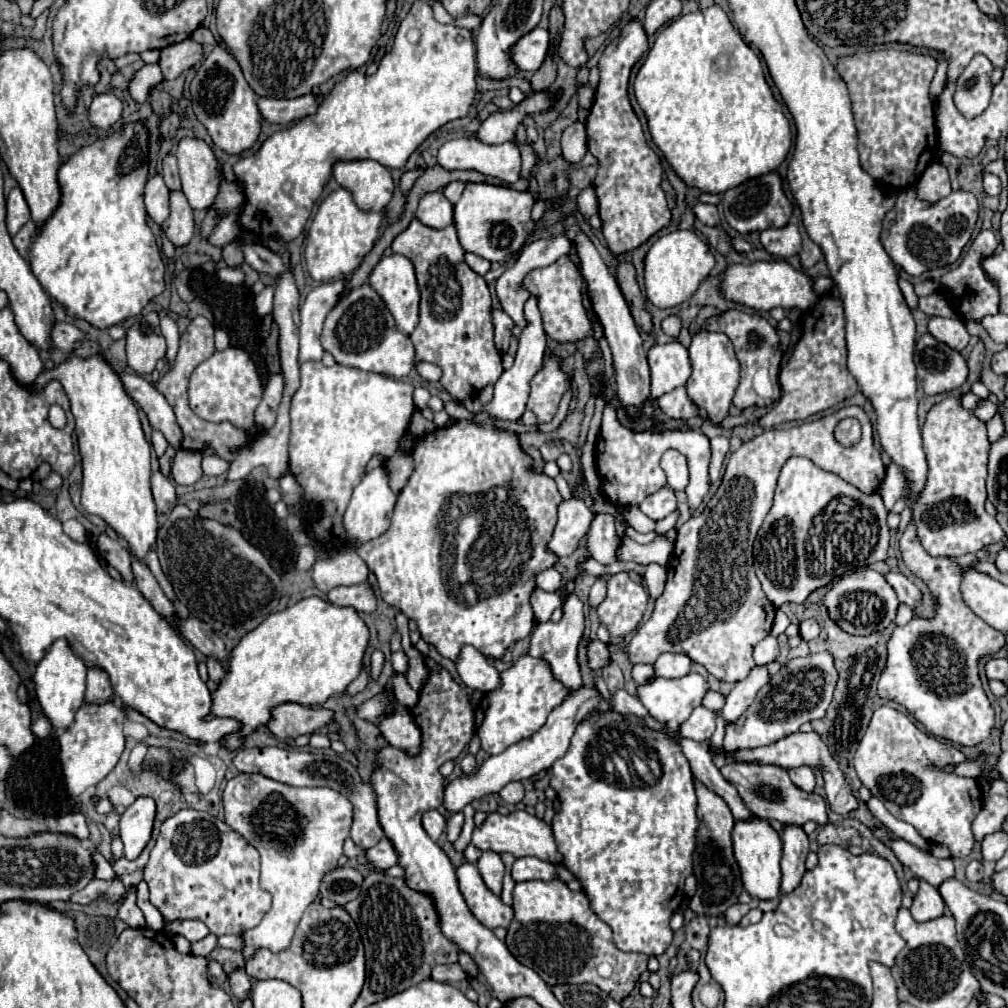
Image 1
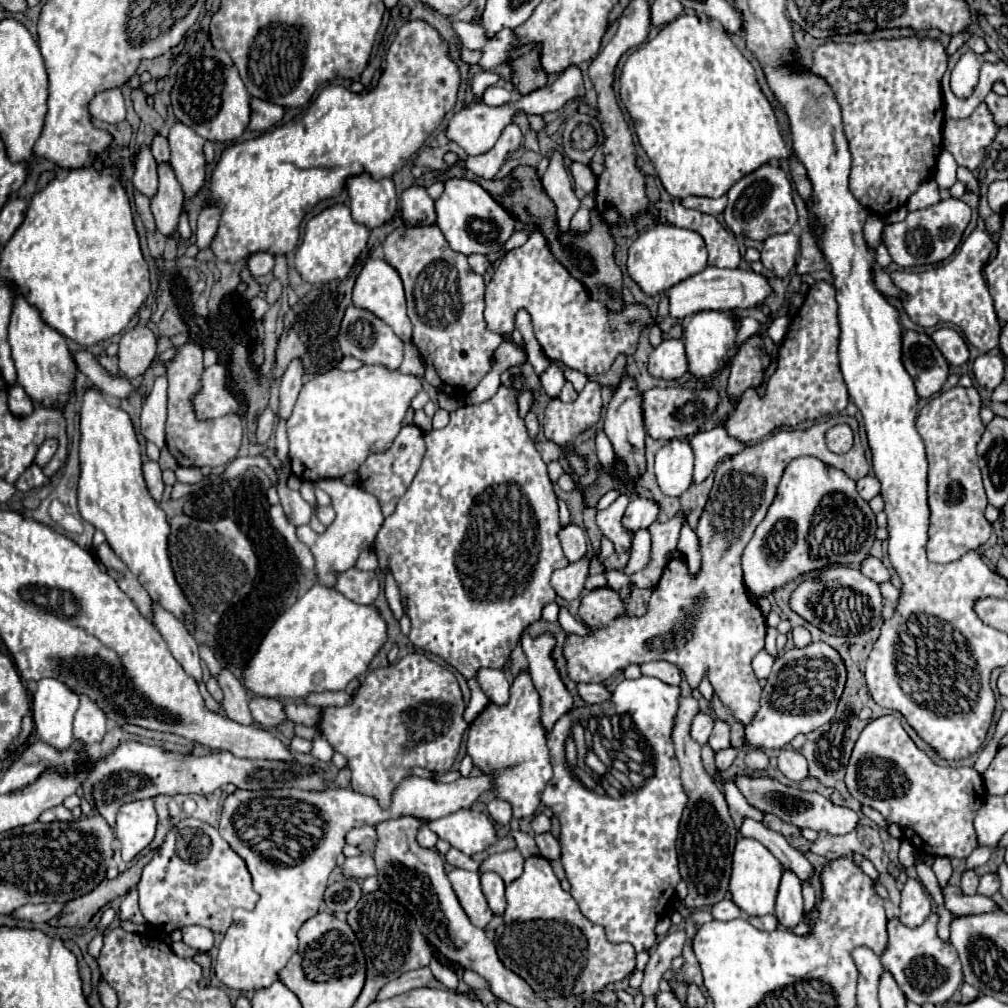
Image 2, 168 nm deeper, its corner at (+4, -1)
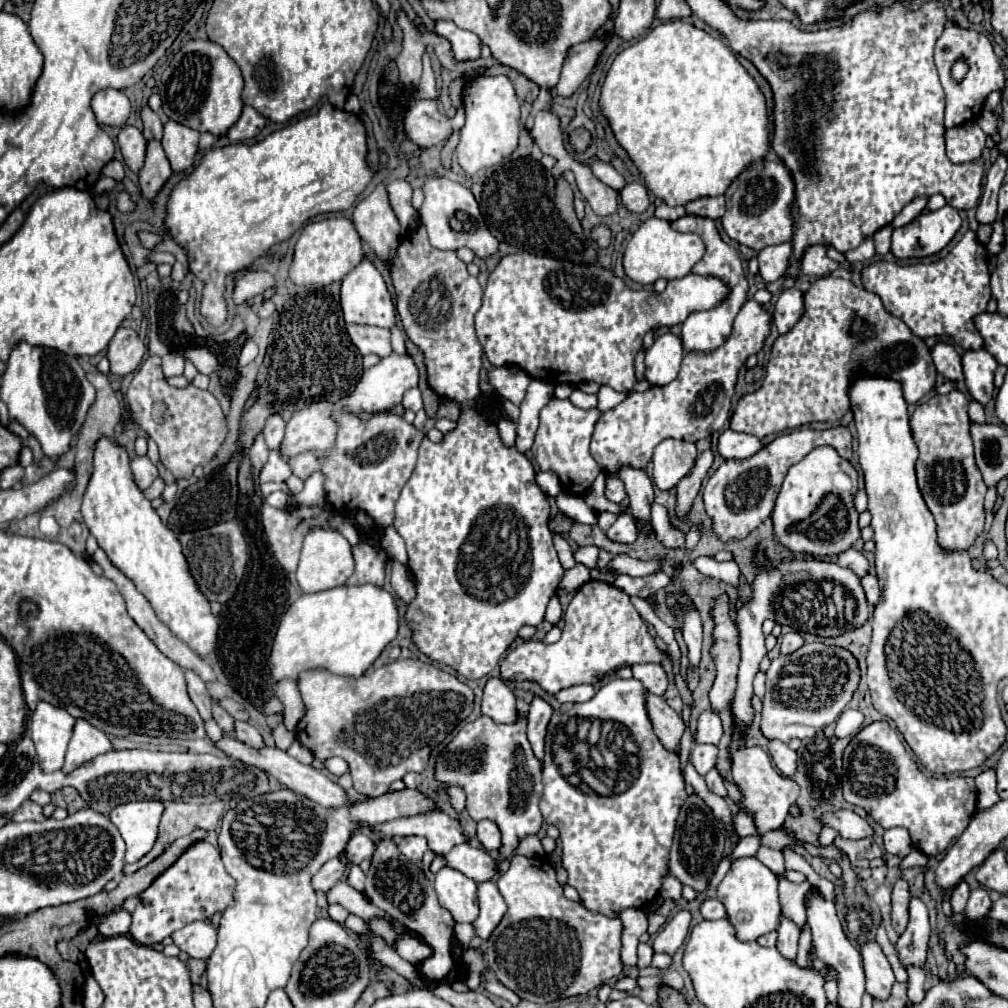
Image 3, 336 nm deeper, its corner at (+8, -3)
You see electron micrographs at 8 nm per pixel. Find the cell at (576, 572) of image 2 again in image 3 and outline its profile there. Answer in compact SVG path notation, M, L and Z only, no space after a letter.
M577 563L575 567L567 569L561 583L559 583L559 591L557 595L565 595L565 593L575 593L581 585L585 585L589 581L589 569L583 563Z

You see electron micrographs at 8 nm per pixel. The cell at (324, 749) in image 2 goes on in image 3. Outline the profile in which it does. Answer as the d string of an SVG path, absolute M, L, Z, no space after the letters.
M329 757L323 761L325 769L331 771L333 775L341 775L341 773L347 773L347 763L341 759L341 757Z

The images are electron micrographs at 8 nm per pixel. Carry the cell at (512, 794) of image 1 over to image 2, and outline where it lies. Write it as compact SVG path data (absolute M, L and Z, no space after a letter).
M493 799L489 805L487 805L487 811L489 811L489 817L497 823L497 825L509 825L511 821L511 805L507 801L501 801L501 799Z

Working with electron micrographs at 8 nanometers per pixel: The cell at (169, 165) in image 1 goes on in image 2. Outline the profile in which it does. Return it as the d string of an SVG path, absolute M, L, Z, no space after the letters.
M157 133L151 141L151 149L153 149L153 157L157 163L163 163L163 161L169 161L169 143L167 143L167 137L163 137L161 133Z

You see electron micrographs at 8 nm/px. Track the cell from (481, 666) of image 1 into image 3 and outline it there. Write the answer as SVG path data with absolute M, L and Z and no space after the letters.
M491 677L483 689L481 699L483 715L491 717L495 723L513 723L517 715L515 695L499 677Z

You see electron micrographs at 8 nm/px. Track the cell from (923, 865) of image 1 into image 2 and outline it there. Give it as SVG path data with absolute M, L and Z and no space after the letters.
M953 885L945 887L943 897L945 897L945 907L953 915L977 915L977 913L989 913L989 909L1001 909L993 899L983 897L983 895L967 897L961 893L961 889Z

